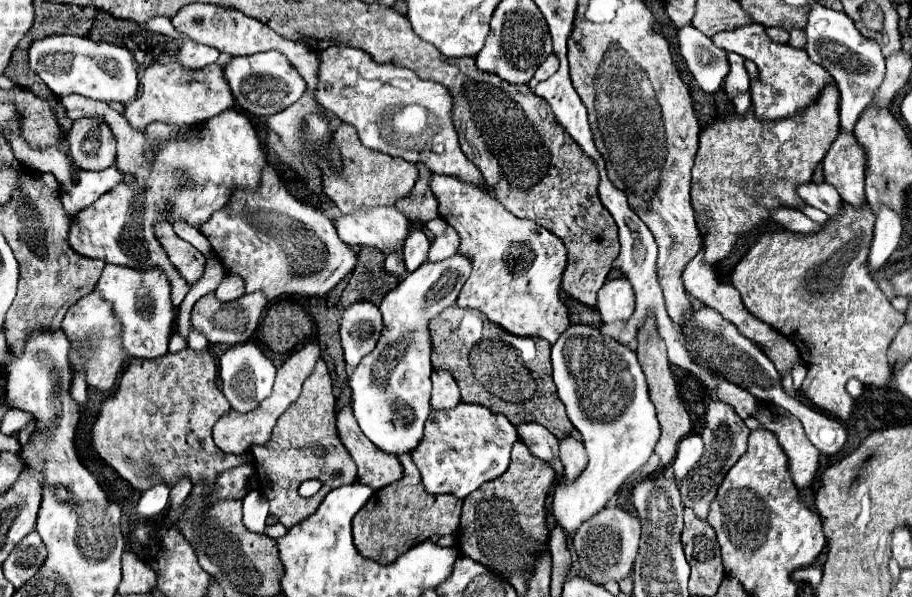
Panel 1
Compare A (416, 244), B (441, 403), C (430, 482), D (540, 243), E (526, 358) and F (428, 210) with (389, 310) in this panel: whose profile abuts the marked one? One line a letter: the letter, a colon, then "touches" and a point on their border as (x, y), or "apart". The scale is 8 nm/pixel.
A: touches (417, 267)
B: touches (431, 390)
C: touches (423, 433)
D: touches (468, 276)
E: touches (429, 334)
F: apart

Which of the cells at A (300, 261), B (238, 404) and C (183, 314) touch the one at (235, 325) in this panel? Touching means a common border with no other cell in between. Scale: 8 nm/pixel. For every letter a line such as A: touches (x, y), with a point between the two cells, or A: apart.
A: touches (260, 291)
B: touches (240, 343)
C: touches (192, 310)

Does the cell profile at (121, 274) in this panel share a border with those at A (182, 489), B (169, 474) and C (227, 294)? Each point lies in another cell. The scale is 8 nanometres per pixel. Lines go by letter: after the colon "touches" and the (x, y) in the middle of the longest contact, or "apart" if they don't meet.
A: apart
B: touches (149, 358)
C: apart

